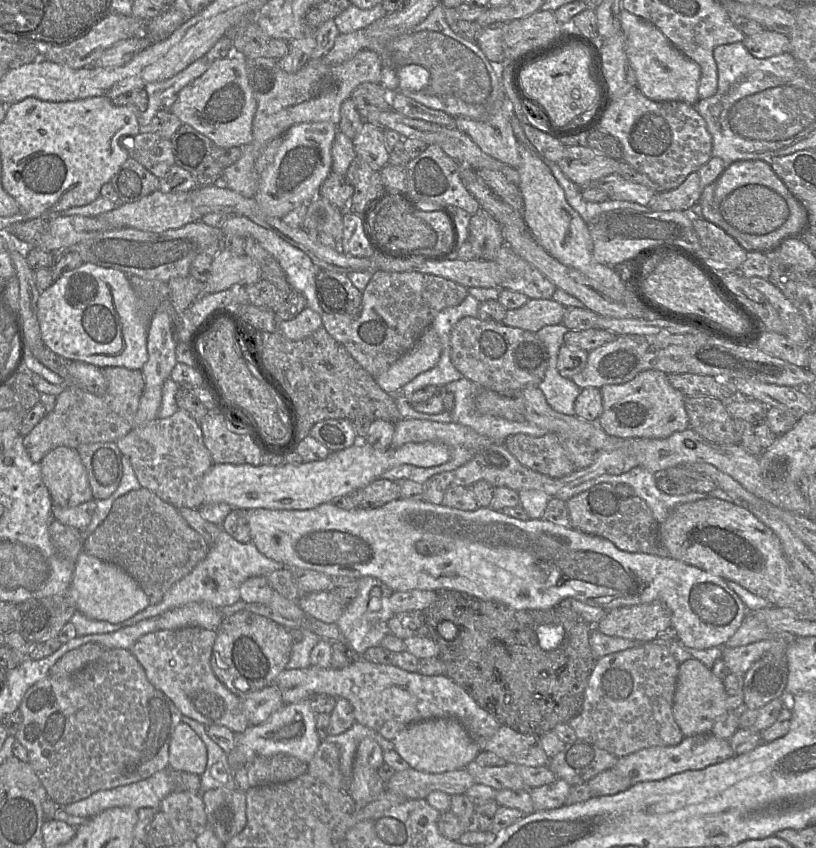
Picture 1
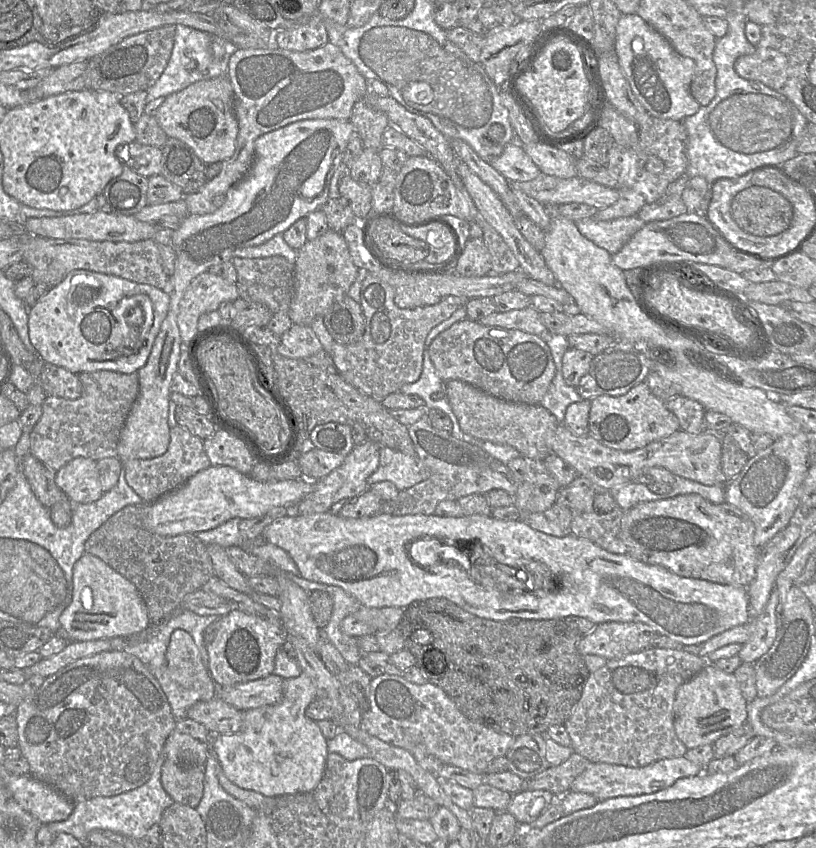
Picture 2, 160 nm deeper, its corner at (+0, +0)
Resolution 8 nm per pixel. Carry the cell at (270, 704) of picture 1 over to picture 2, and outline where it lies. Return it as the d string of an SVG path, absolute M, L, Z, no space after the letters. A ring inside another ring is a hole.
M214 698L191 706L187 718L205 726L212 735L233 734L241 729L243 712Z

